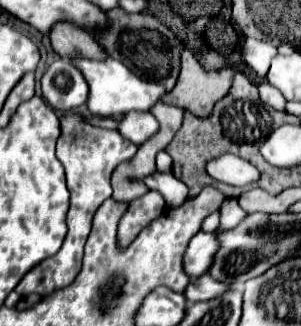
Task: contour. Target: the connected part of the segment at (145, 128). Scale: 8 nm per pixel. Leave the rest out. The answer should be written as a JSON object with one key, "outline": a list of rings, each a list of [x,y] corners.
{"outline":[[[140,112],[126,114],[120,120],[120,128],[118,128],[118,132],[124,138],[128,138],[130,142],[134,142],[136,146],[140,146],[148,138],[152,138],[152,134],[156,134],[156,130],[160,130],[160,124],[156,122],[156,118],[152,114],[140,114]]]}

